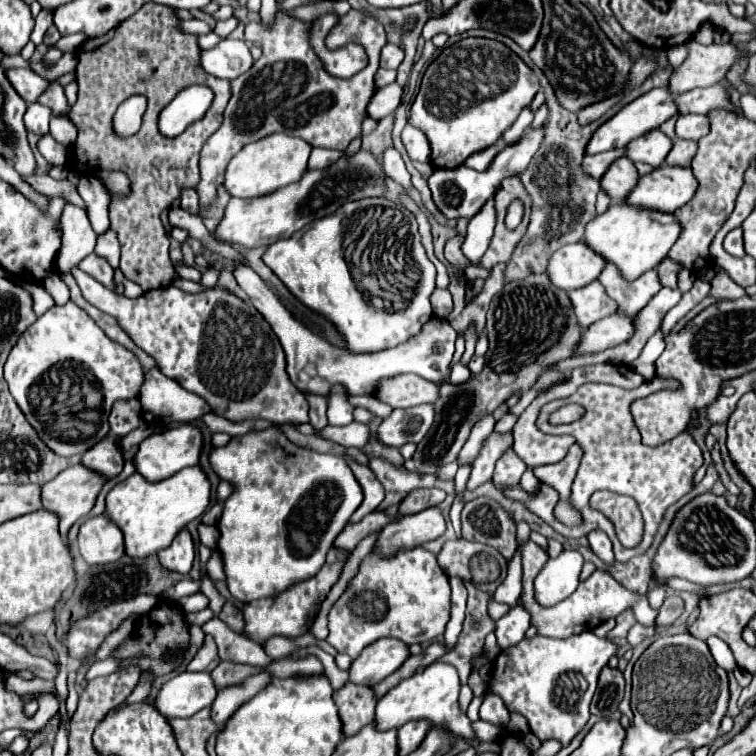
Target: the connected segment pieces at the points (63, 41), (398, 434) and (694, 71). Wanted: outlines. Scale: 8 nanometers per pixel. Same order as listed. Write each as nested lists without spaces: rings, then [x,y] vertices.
[[[76,33],[76,35],[68,35],[68,37],[60,37],[60,41],[54,45],[54,47],[58,47],[62,53],[66,53],[66,51],[76,51],[76,47],[78,47],[78,43],[82,43],[86,39],[86,35],[84,33]]]
[[[416,405],[408,409],[394,409],[388,419],[382,421],[378,433],[380,441],[392,447],[402,447],[404,443],[420,443],[434,423],[432,405]]]
[[[690,39],[686,41],[686,49],[686,61],[680,67],[676,67],[668,79],[668,89],[672,95],[720,83],[738,57],[736,47],[732,43],[704,47]]]

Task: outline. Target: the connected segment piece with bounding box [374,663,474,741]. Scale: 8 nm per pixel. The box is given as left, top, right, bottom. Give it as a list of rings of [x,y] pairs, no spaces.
[[[432,663],[424,671],[418,671],[414,677],[400,681],[394,689],[390,689],[384,697],[378,699],[376,713],[374,713],[374,725],[378,727],[378,731],[390,731],[390,729],[402,727],[408,721],[426,719],[434,725],[446,723],[446,727],[450,727],[450,731],[470,737],[474,741],[474,731],[470,727],[470,719],[458,707],[458,691],[460,691],[460,681],[458,681],[456,669],[448,663]]]

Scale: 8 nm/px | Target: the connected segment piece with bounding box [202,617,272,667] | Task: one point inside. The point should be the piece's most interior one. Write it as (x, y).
(232, 647)

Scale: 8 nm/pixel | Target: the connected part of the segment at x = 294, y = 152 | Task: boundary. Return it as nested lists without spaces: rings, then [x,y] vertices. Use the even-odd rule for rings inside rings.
[[[284,133],[268,135],[256,143],[246,145],[238,155],[232,157],[226,169],[224,187],[230,193],[230,197],[242,197],[242,199],[258,199],[262,195],[274,193],[276,189],[302,179],[310,151],[312,147],[302,139],[296,139]]]

